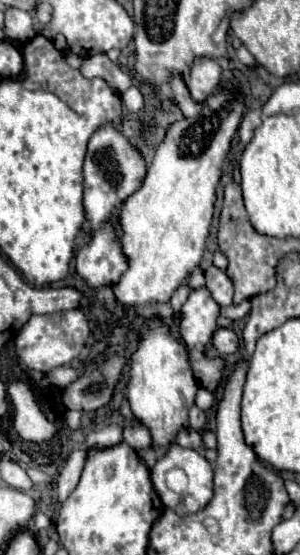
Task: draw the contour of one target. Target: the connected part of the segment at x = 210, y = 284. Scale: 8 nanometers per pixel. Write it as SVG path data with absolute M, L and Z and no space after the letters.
M211 265L205 271L205 279L207 279L207 289L211 291L211 295L221 307L233 303L233 283L223 269L217 269L215 265Z

